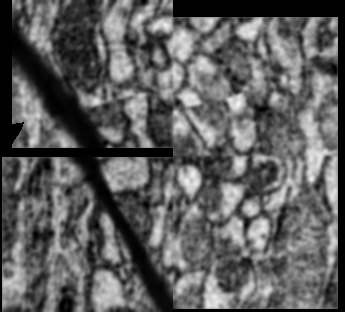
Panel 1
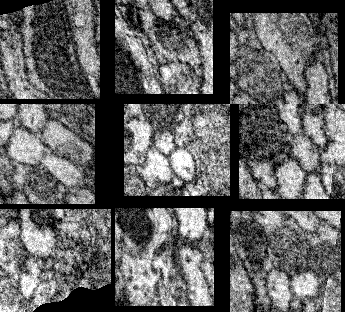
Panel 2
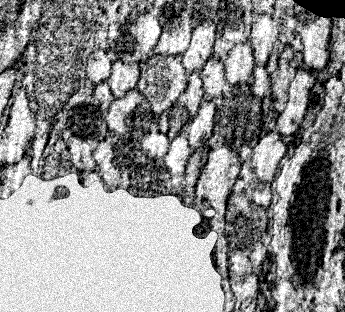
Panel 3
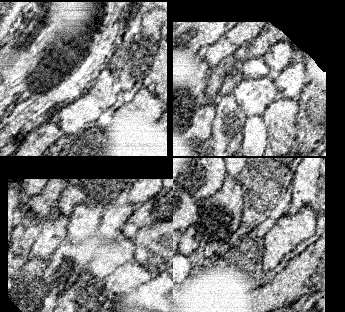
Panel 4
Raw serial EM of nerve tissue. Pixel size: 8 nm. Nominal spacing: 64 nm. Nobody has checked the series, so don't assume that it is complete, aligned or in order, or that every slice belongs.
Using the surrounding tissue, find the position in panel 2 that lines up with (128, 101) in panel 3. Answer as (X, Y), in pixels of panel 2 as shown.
(135, 149)

